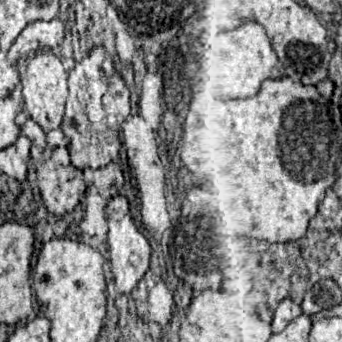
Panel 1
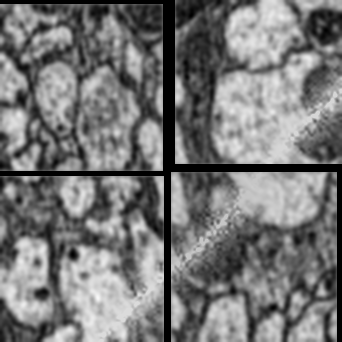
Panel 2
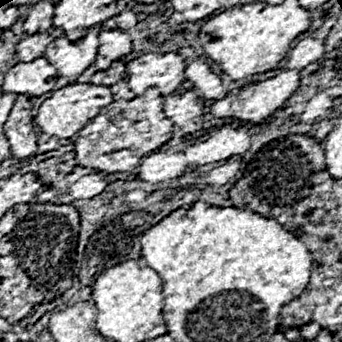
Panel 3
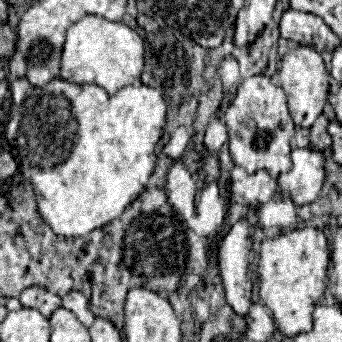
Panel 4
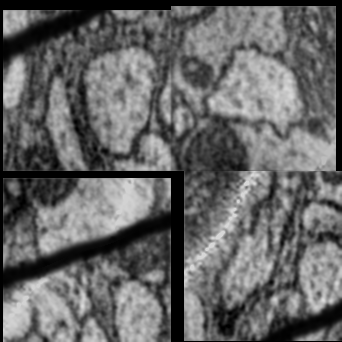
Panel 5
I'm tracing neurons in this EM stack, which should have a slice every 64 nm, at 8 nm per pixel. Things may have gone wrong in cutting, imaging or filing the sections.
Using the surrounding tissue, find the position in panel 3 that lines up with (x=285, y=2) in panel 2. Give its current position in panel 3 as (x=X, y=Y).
(x=113, y=336)

